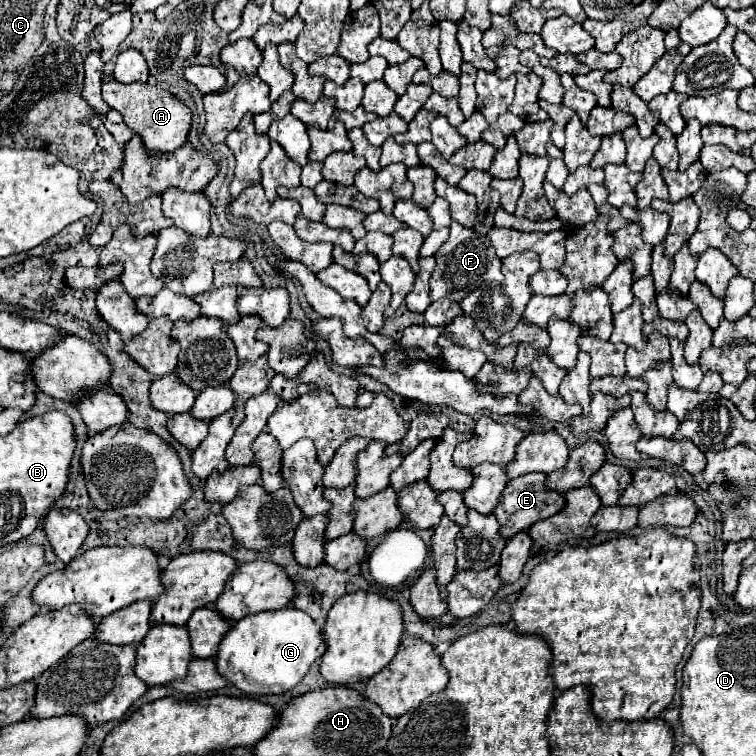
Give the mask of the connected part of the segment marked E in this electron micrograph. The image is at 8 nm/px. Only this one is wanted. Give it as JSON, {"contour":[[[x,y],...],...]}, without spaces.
{"contour":[[[525,474],[525,476],[519,476],[519,478],[513,478],[509,480],[509,484],[505,486],[503,490],[503,496],[501,496],[501,502],[499,506],[493,510],[493,516],[497,518],[497,522],[501,524],[499,532],[503,538],[511,538],[515,536],[517,532],[525,532],[531,528],[533,522],[537,520],[543,520],[543,518],[549,518],[553,514],[557,514],[563,506],[565,506],[565,500],[561,494],[557,492],[549,492],[545,486],[545,474]]]}

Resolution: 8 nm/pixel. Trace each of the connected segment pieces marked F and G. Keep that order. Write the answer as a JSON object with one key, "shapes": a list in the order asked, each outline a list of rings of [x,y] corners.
{"shapes":[[[[451,222],[451,234],[449,240],[441,246],[441,250],[435,254],[435,270],[431,274],[429,286],[431,286],[431,300],[453,300],[461,302],[469,292],[477,290],[483,282],[501,282],[501,260],[495,254],[495,248],[491,246],[489,238],[483,234],[477,234],[469,228],[463,228],[457,222]]],[[[287,606],[281,610],[251,614],[235,622],[219,644],[215,664],[217,672],[229,678],[241,692],[243,684],[249,684],[255,692],[269,690],[267,694],[281,694],[285,690],[291,690],[297,682],[301,682],[311,664],[323,654],[325,640],[315,622],[305,612]]]]}

